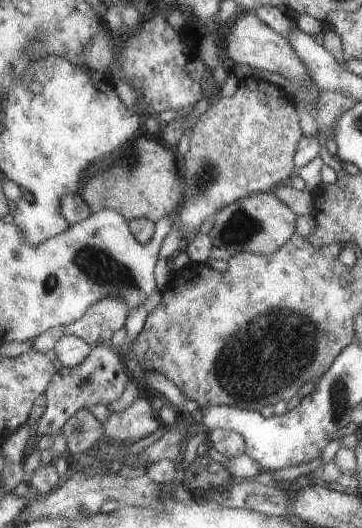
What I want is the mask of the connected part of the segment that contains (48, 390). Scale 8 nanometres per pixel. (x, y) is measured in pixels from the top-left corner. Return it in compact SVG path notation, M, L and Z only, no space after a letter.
M96 344L90 348L89 354L78 366L61 367L50 378L42 396L45 400L45 408L35 424L32 437L26 448L34 447L40 438L45 435L55 435L72 414L80 408L90 408L93 404L105 405L107 402L115 402L130 379L127 367L118 349L110 344Z

